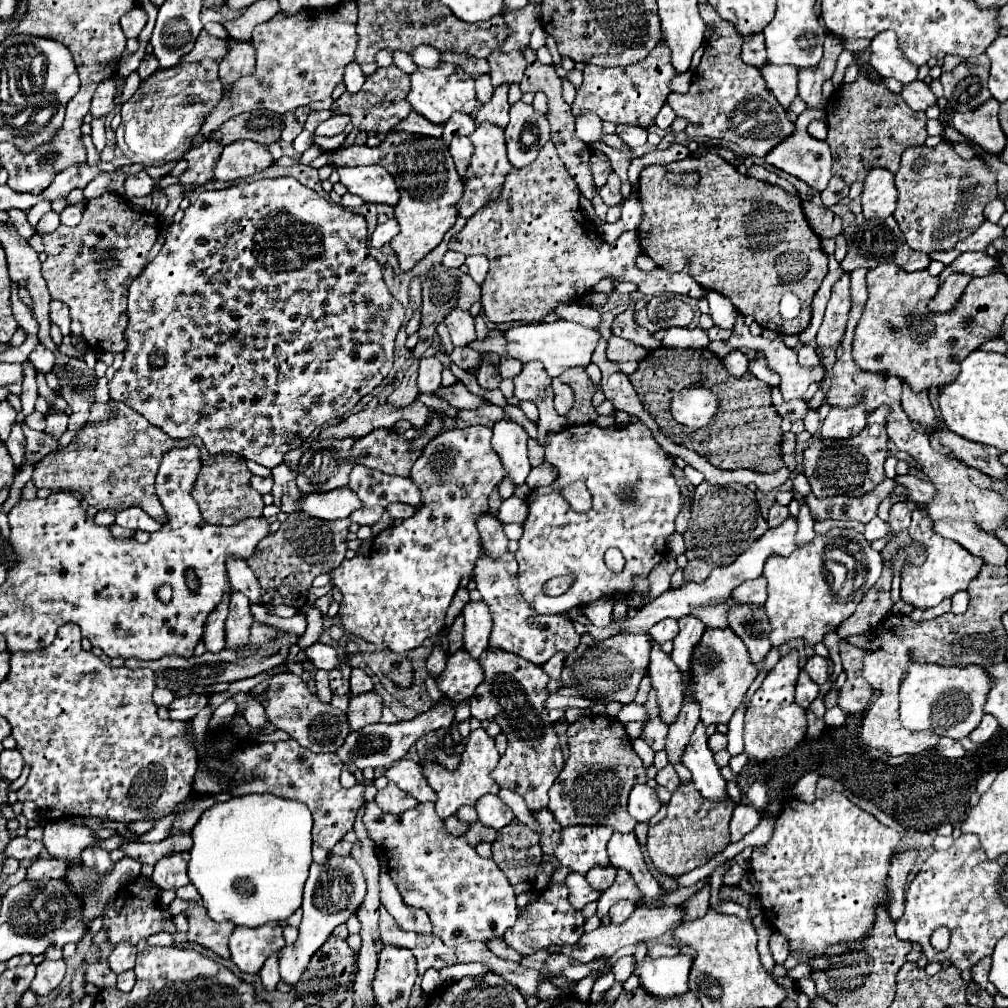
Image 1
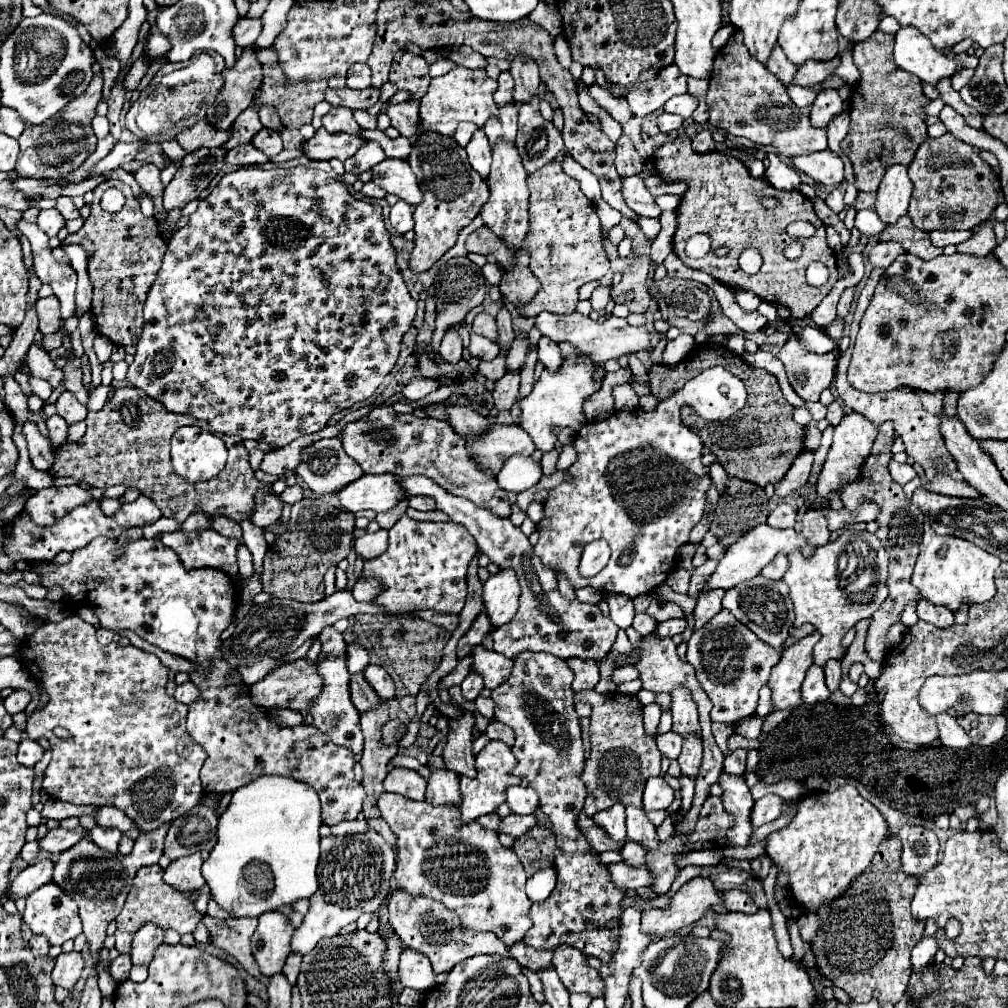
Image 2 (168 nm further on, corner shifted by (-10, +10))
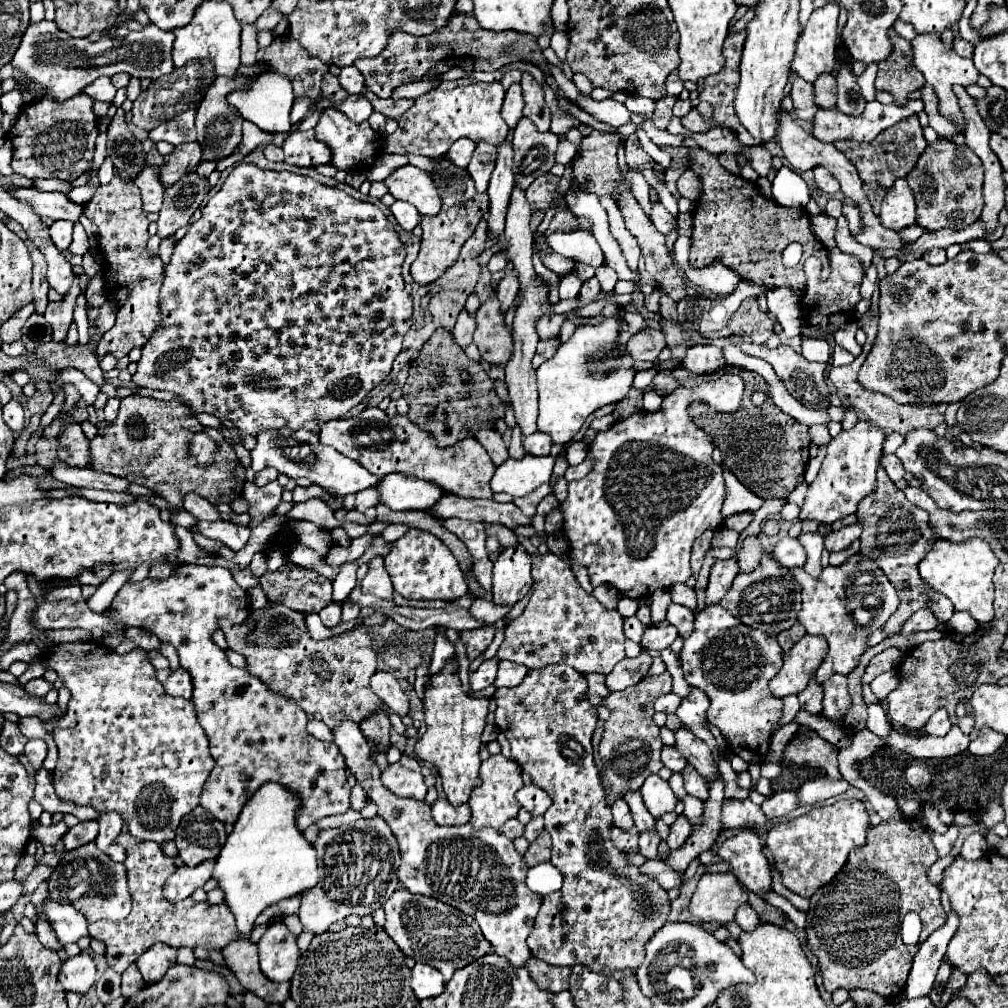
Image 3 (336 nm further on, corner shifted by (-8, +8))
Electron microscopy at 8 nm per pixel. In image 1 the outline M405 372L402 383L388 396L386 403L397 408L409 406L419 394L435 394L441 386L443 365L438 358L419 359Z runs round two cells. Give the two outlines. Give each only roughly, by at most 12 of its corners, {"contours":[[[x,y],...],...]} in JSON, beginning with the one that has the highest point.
{"contours":[[[431,356],[418,360],[419,394],[435,394],[443,365]],[[419,363],[405,372],[386,403],[397,408],[417,400]]]}

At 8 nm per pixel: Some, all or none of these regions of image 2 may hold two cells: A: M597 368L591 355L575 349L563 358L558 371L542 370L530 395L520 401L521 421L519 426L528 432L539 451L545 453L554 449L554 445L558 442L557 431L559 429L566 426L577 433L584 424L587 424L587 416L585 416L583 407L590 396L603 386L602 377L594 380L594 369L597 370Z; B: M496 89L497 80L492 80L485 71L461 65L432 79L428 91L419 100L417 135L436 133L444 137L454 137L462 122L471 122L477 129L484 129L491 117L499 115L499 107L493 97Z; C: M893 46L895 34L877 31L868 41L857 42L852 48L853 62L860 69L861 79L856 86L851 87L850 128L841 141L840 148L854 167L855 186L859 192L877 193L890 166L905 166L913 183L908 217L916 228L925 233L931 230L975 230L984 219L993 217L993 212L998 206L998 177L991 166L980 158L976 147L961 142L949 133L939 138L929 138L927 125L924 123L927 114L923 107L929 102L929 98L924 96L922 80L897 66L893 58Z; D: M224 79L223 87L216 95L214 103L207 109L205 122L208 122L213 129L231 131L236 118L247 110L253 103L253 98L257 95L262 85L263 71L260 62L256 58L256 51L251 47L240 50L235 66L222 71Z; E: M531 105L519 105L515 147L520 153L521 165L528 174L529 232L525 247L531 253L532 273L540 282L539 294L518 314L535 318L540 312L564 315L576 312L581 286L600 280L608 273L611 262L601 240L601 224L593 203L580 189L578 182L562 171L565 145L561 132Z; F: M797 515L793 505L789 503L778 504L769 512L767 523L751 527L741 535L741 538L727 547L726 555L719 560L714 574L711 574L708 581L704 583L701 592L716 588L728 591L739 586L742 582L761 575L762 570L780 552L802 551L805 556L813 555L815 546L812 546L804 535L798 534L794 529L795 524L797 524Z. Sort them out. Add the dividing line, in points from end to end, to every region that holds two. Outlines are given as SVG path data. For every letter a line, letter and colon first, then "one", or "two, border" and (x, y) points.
A: one
B: one
C: two, border (928, 138), (917, 148), (911, 161), (906, 166)
D: one
E: two, border (563, 152), (554, 160), (549, 161), (528, 175)
F: two, border (766, 523), (778, 528), (793, 527)

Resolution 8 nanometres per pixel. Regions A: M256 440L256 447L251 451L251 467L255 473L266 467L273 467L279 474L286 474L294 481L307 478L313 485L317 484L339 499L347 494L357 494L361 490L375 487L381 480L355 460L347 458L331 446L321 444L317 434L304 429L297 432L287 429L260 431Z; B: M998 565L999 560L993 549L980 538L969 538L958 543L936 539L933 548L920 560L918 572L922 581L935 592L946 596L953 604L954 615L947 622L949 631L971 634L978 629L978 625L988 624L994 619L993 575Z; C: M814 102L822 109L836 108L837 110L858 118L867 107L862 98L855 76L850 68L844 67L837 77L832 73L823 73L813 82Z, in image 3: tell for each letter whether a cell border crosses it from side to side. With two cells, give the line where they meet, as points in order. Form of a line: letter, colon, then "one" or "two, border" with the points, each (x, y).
A: one
B: two, border (955, 611), (966, 611), (979, 624)
C: two, border (837, 77), (836, 92), (835, 106)

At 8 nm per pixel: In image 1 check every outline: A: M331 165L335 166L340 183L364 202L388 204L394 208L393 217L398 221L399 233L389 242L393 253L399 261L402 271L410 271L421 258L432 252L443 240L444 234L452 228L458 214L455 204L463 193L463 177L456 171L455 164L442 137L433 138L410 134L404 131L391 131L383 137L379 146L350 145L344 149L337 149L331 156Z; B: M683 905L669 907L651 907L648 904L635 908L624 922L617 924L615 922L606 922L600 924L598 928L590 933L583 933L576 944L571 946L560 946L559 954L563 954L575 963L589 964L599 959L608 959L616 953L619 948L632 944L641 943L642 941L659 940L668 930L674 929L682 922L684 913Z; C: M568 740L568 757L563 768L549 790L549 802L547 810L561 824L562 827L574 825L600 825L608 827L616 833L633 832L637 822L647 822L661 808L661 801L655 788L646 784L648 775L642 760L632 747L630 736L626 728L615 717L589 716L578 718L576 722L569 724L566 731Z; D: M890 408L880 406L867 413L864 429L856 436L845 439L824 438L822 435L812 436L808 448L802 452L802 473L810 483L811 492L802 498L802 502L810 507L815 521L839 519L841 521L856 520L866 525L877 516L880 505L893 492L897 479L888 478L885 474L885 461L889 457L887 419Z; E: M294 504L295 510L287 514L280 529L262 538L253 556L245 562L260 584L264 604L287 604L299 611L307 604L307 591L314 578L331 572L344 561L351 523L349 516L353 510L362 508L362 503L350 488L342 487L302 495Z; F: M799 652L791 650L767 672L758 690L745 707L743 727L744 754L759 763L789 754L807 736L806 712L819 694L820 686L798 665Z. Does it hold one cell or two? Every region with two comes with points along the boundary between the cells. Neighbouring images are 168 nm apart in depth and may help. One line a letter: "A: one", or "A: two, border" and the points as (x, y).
A: two, border (335, 167), (356, 164), (381, 165), (393, 178), (397, 187), (398, 198), (394, 206)
B: one
C: two, border (645, 784), (636, 783), (629, 790), (626, 797), (626, 810), (637, 821)
D: two, border (886, 479), (883, 479), (865, 494), (856, 496), (839, 494), (820, 498), (811, 490)
E: two, border (295, 510), (301, 511), (312, 518), (324, 520), (348, 519)
F: two, border (801, 669), (798, 672), (794, 686), (794, 699), (806, 710)

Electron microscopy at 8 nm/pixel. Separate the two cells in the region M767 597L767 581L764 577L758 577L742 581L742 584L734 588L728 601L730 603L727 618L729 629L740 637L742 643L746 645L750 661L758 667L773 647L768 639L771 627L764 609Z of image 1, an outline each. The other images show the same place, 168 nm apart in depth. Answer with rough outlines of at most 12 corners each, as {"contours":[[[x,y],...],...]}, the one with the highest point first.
{"contours":[[[764,577],[742,581],[728,602],[761,608],[767,597]],[[729,606],[728,625],[760,667],[773,647],[764,607]]]}

